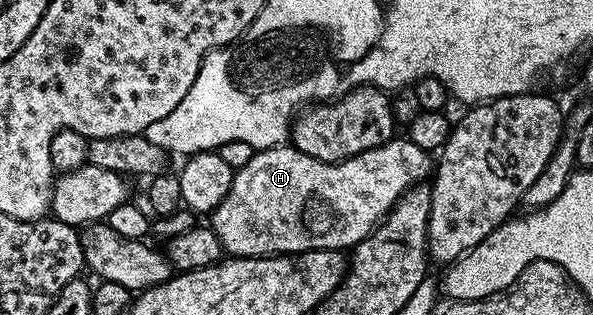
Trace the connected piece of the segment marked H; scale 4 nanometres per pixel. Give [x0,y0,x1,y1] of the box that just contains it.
[210,138,434,258]

